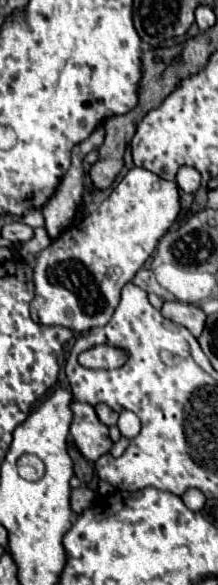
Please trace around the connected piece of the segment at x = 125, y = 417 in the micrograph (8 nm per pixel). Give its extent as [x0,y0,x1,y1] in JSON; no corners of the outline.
[117,410,141,440]

